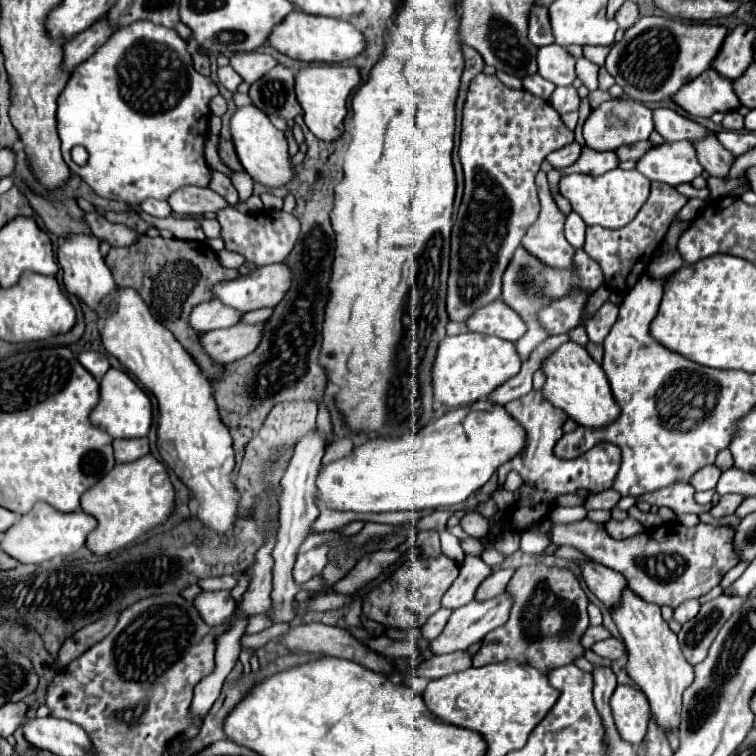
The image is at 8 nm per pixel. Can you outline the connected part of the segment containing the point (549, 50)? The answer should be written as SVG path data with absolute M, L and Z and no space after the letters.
M559 44L541 46L537 52L539 74L555 86L571 86L575 80L575 58Z

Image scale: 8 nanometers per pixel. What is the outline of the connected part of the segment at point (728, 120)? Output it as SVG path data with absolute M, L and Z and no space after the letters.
M731 112L731 114L725 114L725 118L723 118L723 122L721 122L721 126L723 128L727 128L727 130L743 130L743 116L739 114L739 112Z

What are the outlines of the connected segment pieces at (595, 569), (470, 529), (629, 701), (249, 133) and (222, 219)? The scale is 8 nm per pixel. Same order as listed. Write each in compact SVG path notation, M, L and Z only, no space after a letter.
M575 560L575 564L579 566L581 574L583 574L583 580L587 584L587 588L607 606L611 608L617 600L619 600L619 590L623 586L627 586L623 574L611 570L611 568L605 568L603 564L597 564L597 562L591 562L591 560Z
M477 513L466 514L460 520L463 530L476 539L481 539L489 532L489 521Z
M619 684L609 704L619 736L629 744L639 746L647 732L649 722L649 702L643 696L643 692L639 692L633 686Z
M253 104L251 106L241 106L231 116L229 128L231 128L231 138L233 138L233 144L235 144L235 152L241 160L241 164L243 164L245 172L249 172L255 182L261 182L265 186L283 186L285 182L291 180L293 166L289 162L287 140L271 124L271 120L265 112L261 112Z
M233 206L221 208L217 212L217 220L221 224L221 236L225 240L225 248L239 252L245 256L245 260L265 266L265 264L275 264L283 262L291 248L295 246L295 240L299 236L299 222L293 214L287 214L283 210L265 210L257 214L243 214Z

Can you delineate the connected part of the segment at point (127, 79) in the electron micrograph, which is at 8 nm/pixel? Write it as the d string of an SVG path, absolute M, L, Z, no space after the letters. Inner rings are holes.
M139 22L139 24L131 24L131 28L121 28L119 32L113 32L113 36L107 40L107 44L103 44L89 60L85 60L79 68L75 68L75 72L71 74L71 78L67 80L67 86L63 88L63 92L57 98L57 132L61 138L61 152L63 152L63 160L67 162L67 166L71 168L71 172L79 174L99 196L103 198L111 198L111 200L123 200L123 202L137 202L141 204L141 200L145 198L155 198L155 200L167 200L177 188L181 186L207 186L211 172L209 166L205 162L203 156L203 148L205 148L205 140L207 140L207 124L209 124L209 100L219 94L217 86L211 82L211 78L201 76L191 62L191 54L187 50L187 42L171 28L161 28L157 24L149 24L149 22ZM73 146L85 146L89 152L89 160L85 166L79 166L71 160L71 148Z

